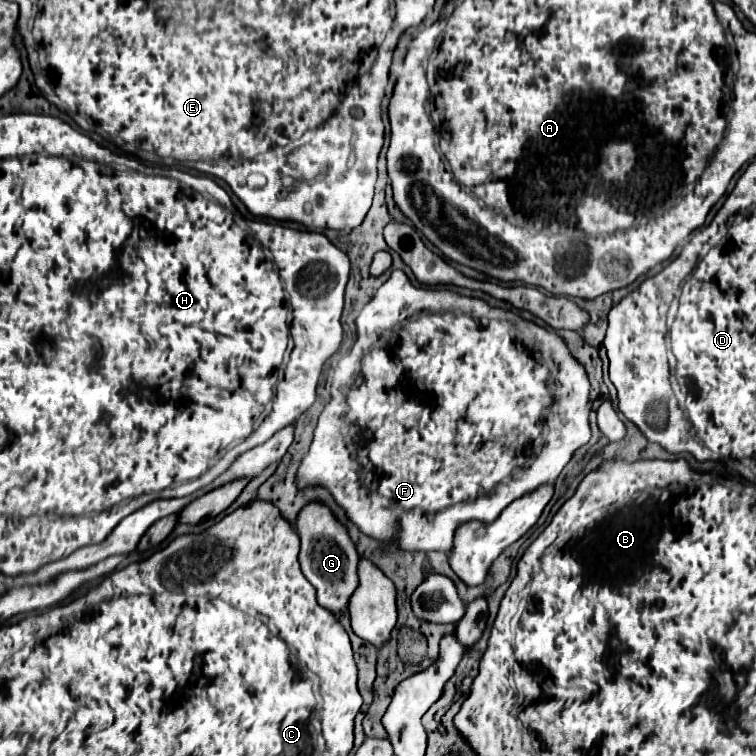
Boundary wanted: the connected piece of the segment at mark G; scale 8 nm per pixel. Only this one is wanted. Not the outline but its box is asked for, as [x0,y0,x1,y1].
[296,502,360,614]

